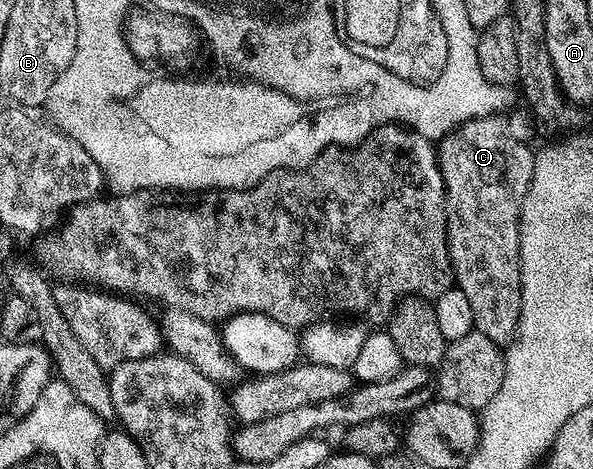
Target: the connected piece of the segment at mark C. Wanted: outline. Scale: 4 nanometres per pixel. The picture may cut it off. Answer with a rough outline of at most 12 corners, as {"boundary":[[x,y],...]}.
{"boundary":[[498,115],[437,140],[477,331],[513,340],[535,152]]}

